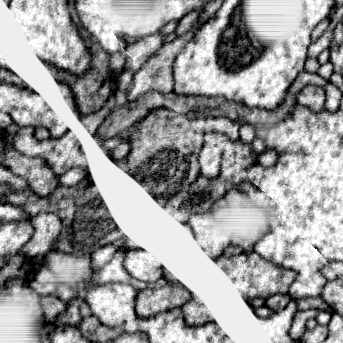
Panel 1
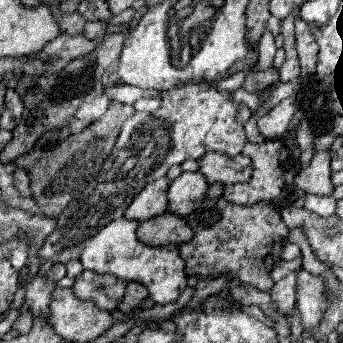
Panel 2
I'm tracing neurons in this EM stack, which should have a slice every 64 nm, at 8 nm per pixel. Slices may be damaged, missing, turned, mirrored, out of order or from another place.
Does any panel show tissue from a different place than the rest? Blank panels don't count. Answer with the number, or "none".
none

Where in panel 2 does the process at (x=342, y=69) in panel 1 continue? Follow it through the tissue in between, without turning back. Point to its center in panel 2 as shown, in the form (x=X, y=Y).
(x=287, y=0)

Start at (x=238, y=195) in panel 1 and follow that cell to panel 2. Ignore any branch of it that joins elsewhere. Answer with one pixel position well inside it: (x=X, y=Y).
(x=219, y=169)

